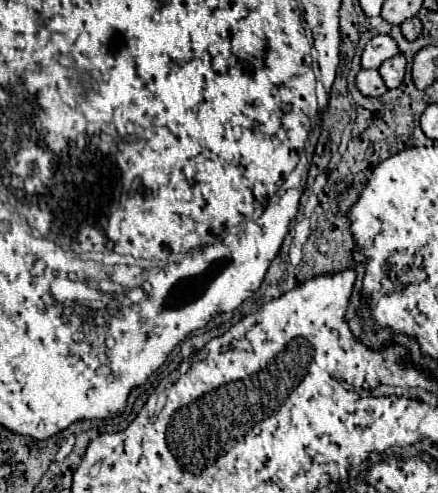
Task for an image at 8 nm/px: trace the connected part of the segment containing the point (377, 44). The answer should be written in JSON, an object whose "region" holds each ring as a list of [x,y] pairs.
{"region":[[[379,34],[375,38],[371,38],[361,54],[361,66],[363,68],[379,68],[381,62],[393,58],[395,54],[399,54],[397,44],[393,42],[393,38],[389,38],[387,34]]]}

